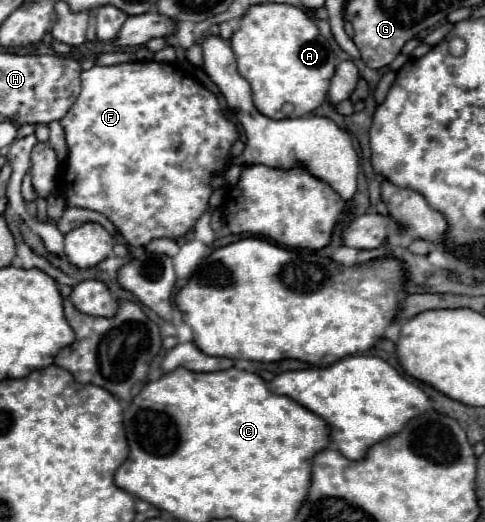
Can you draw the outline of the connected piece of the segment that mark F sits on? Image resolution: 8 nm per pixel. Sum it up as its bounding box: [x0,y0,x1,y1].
[60,61,238,247]

